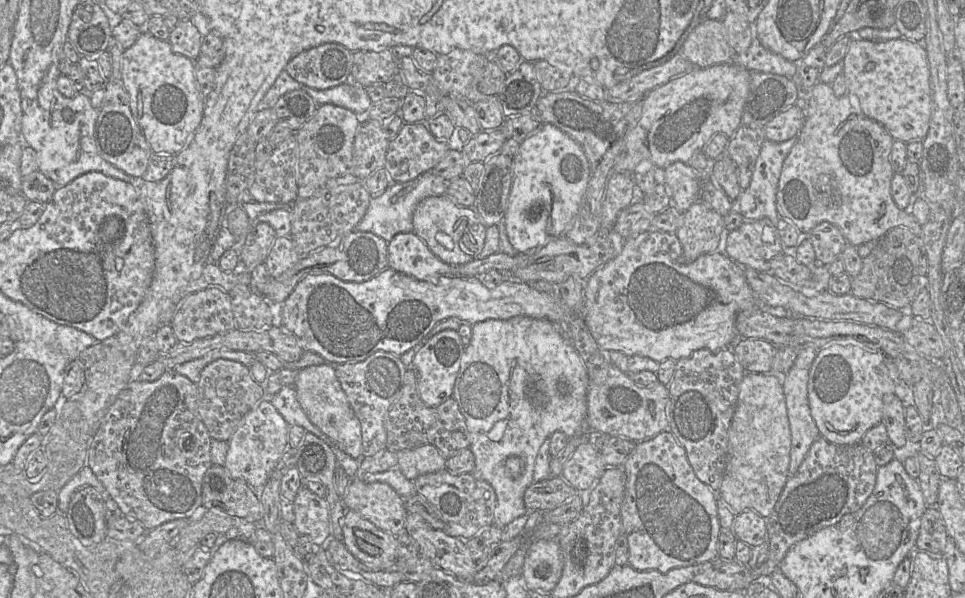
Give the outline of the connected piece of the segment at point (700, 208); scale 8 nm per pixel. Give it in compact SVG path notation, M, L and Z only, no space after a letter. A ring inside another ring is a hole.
M701 201L683 213L676 235L683 248L682 261L693 262L703 254L720 250L723 217Z

